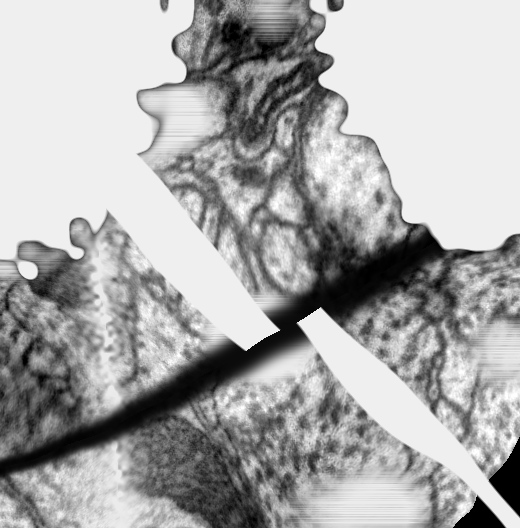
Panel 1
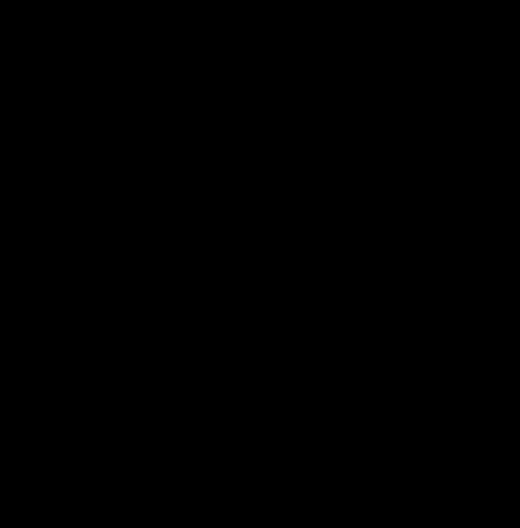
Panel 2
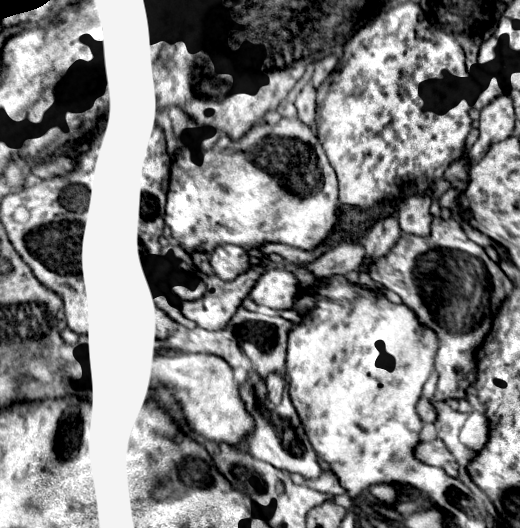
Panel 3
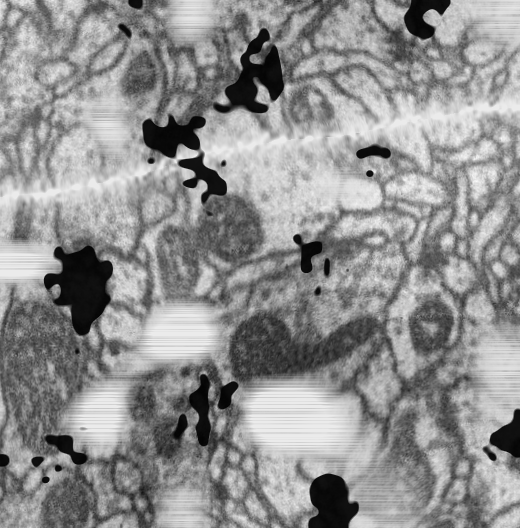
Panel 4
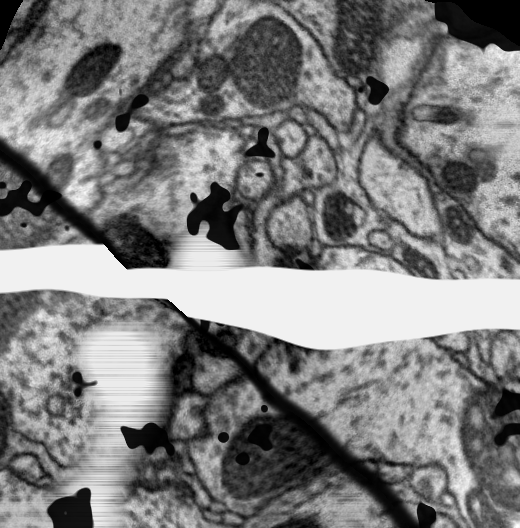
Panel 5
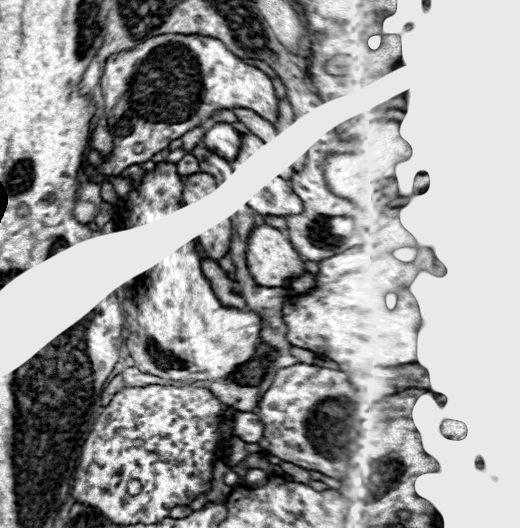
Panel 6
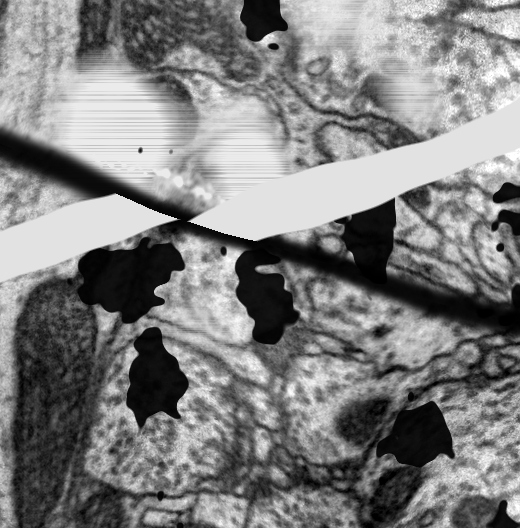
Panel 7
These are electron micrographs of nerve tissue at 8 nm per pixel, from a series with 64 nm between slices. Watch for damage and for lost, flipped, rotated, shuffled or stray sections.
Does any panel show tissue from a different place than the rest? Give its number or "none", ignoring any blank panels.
4

